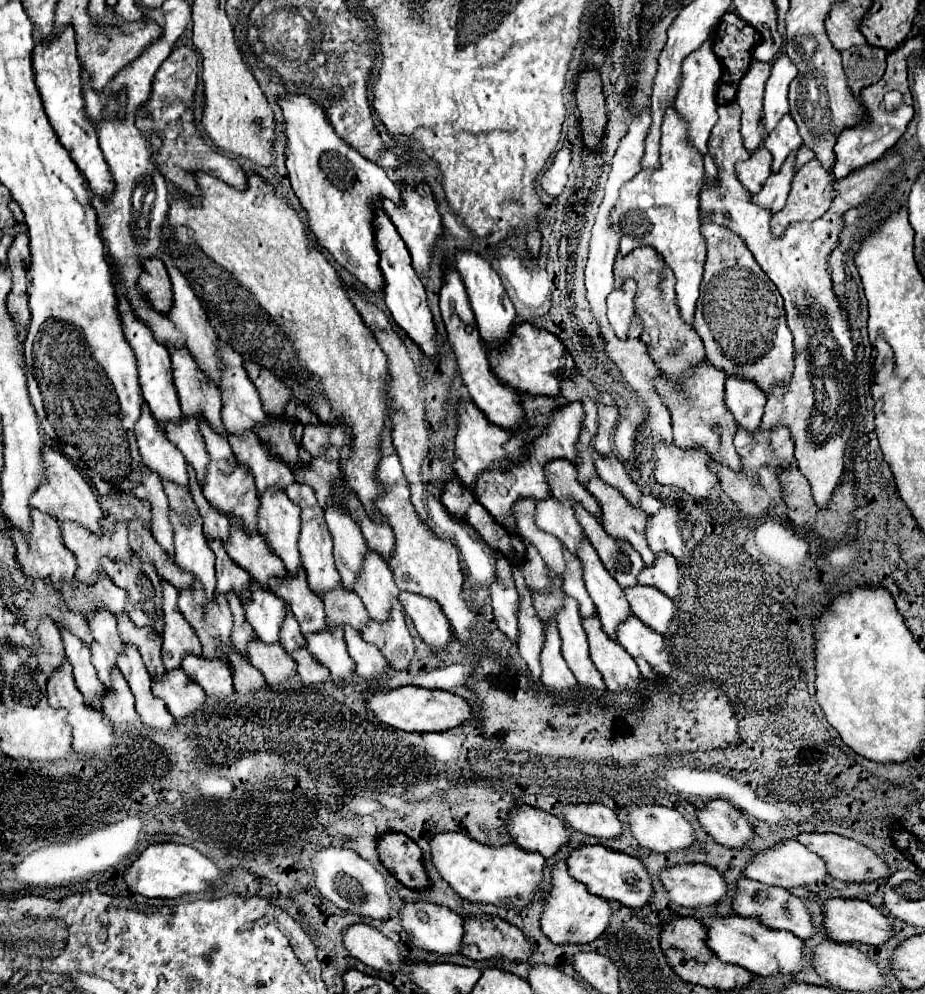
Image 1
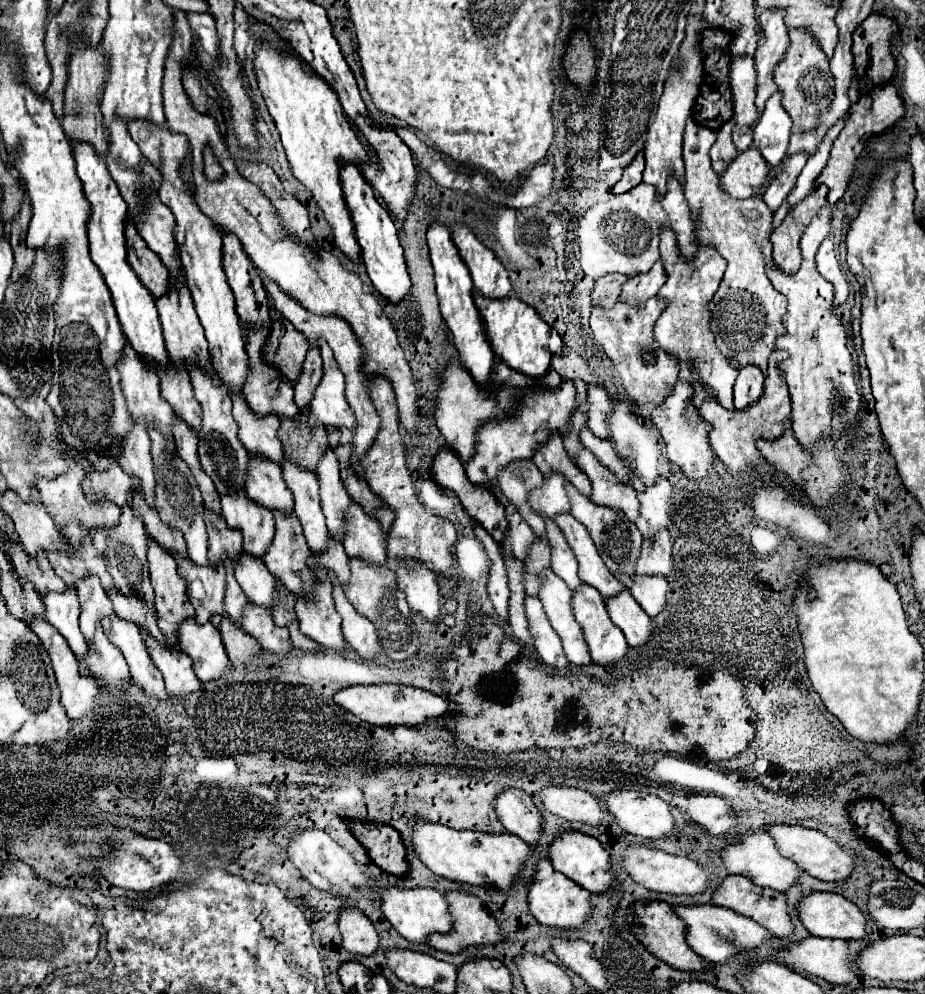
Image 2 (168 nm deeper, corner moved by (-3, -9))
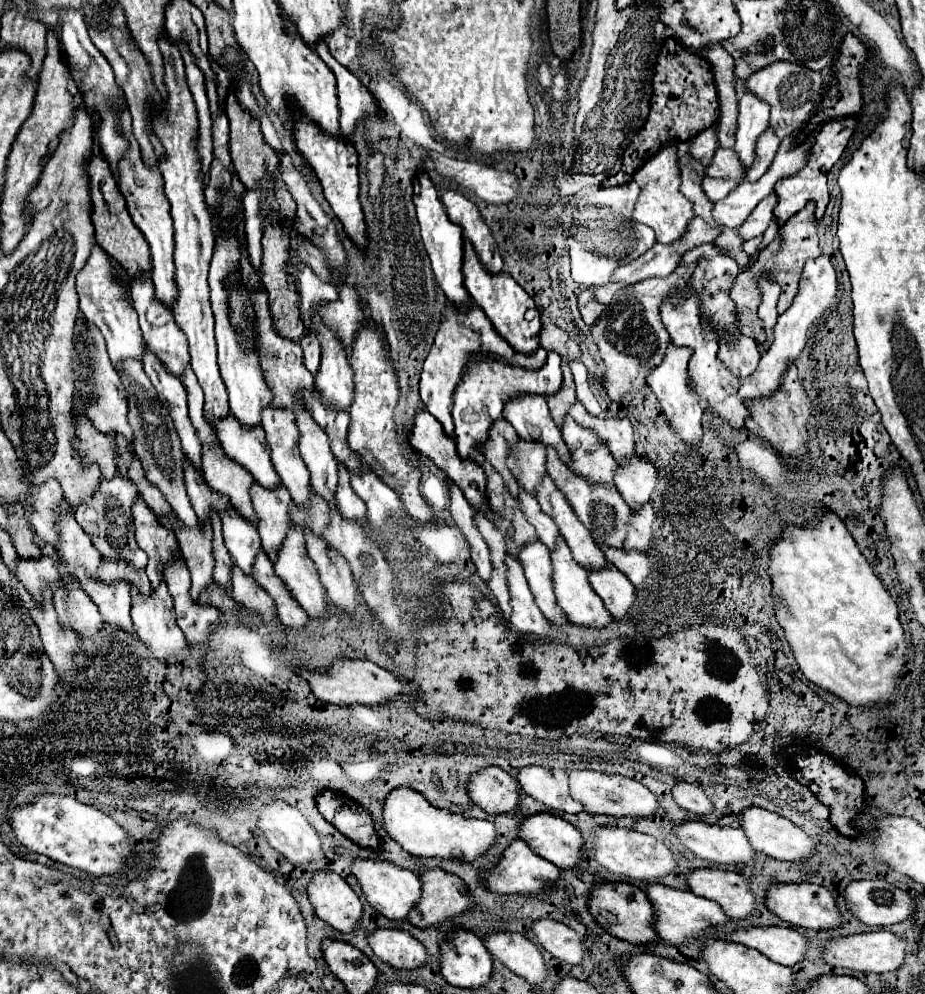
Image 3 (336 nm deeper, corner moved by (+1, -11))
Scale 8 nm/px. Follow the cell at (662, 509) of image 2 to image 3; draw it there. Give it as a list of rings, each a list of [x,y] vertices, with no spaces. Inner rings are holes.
[[[632,457],[628,467],[618,467],[614,483],[628,507],[638,513],[642,505],[652,499],[656,485],[656,469],[652,463]]]

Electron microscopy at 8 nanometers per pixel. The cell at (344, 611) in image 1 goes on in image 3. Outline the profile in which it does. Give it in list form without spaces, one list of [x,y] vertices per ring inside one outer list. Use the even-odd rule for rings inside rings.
[[[312,495],[308,511],[292,503],[292,521],[304,529],[310,529],[318,537],[322,537],[324,529],[328,527],[328,519],[330,519],[330,507],[324,499],[318,499],[316,495]]]

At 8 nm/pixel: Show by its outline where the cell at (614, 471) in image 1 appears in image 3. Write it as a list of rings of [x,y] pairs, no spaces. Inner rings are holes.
[[[580,401],[570,409],[570,417],[582,427],[596,431],[596,435],[600,435],[600,439],[608,443],[608,451],[618,461],[618,465],[628,467],[628,459],[634,457],[634,437],[632,437],[632,425],[628,419],[616,421],[616,419],[592,417],[588,415],[588,411]]]

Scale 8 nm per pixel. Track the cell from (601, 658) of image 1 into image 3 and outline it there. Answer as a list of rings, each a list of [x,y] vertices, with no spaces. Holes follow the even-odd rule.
[[[564,539],[558,541],[556,551],[552,553],[552,567],[554,567],[554,593],[556,593],[556,599],[562,607],[562,611],[566,613],[568,621],[572,625],[592,627],[592,629],[608,627],[610,625],[610,613],[604,609],[602,599],[592,591],[592,587],[588,583],[588,571],[572,559],[572,553],[570,553],[568,545],[564,543]]]

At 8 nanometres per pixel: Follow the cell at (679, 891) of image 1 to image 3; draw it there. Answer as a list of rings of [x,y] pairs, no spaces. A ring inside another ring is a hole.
[[[600,827],[594,831],[594,859],[606,867],[610,873],[630,877],[630,881],[654,881],[666,875],[676,873],[678,863],[672,851],[650,835],[636,833],[632,829],[616,829],[616,827]]]

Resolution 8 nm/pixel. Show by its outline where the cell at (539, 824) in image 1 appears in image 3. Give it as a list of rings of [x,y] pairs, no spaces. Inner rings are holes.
[[[488,767],[472,775],[468,795],[488,815],[508,815],[518,809],[520,783],[500,767]]]

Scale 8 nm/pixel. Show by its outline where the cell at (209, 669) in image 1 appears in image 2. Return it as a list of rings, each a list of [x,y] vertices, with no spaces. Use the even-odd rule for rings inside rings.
[[[190,617],[178,625],[178,633],[180,647],[192,657],[196,677],[202,683],[228,671],[230,661],[220,637],[220,629],[212,621],[200,625]]]

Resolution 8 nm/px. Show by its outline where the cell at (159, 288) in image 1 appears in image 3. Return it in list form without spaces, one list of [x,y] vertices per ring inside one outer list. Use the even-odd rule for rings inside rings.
[[[96,139],[96,147],[94,147],[94,157],[90,159],[90,165],[88,165],[88,173],[92,179],[92,221],[96,227],[98,245],[108,255],[112,255],[112,259],[116,259],[128,271],[128,275],[144,275],[144,273],[152,271],[152,265],[150,265],[152,257],[150,257],[148,241],[144,239],[140,229],[132,223],[132,217],[124,203],[124,195],[120,193],[118,183],[116,183],[112,171],[108,169],[108,163],[100,155],[98,139]]]

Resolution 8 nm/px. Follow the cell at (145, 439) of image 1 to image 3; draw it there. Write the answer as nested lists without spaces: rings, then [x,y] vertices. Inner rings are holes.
[[[94,245],[90,259],[86,261],[84,269],[76,277],[80,311],[86,317],[86,321],[96,325],[100,329],[100,333],[104,335],[108,355],[118,373],[122,373],[122,361],[126,361],[126,359],[142,361],[144,349],[146,349],[144,339],[140,335],[140,327],[138,327],[138,315],[132,307],[130,295],[128,295],[128,291],[124,291],[124,287],[120,287],[122,285],[120,279],[116,279],[116,277],[124,277],[124,275],[128,275],[128,273],[118,263],[114,263],[114,267],[112,267],[110,257],[98,245]]]

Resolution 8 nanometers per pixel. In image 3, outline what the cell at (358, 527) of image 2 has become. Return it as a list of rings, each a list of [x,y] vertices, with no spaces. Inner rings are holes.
[[[338,463],[338,491],[336,491],[336,505],[346,521],[364,521],[366,519],[366,503],[352,491],[350,487],[350,473],[344,469],[344,465]]]

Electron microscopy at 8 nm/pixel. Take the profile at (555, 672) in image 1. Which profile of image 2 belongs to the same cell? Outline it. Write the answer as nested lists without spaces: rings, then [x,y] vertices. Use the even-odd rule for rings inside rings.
[[[526,595],[524,599],[524,607],[526,607],[526,617],[528,617],[528,627],[530,627],[530,635],[534,639],[534,647],[540,655],[540,659],[546,665],[552,665],[556,669],[564,669],[568,665],[568,659],[562,651],[562,641],[558,637],[558,633],[552,629],[542,603],[538,597]]]

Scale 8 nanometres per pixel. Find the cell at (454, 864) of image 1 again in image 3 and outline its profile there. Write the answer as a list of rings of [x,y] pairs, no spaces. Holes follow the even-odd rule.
[[[410,787],[394,789],[384,803],[384,827],[388,835],[400,843],[404,851],[414,857],[438,857],[438,859],[462,859],[476,861],[496,843],[496,829],[490,821],[464,819],[450,811],[432,807],[420,793]]]

